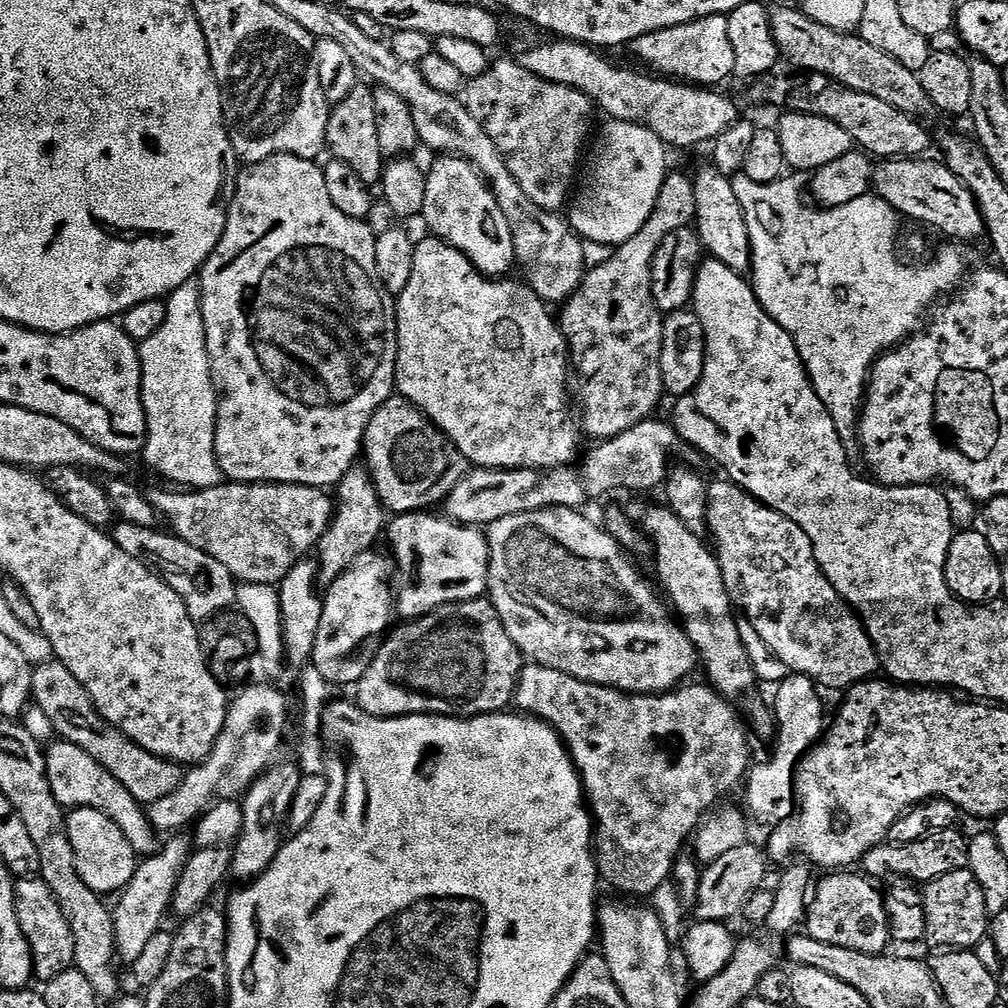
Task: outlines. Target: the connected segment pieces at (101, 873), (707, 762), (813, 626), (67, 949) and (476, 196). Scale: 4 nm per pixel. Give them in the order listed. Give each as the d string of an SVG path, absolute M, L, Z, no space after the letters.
M73 808L67 813L70 846L74 846L74 858L78 862L78 874L90 890L101 894L119 894L134 878L138 853L126 842L126 834L106 814L97 808Z
M528 662L521 667L520 675L516 678L516 694L514 704L521 713L534 716L538 720L554 729L564 741L564 747L568 749L568 757L580 776L580 787L583 788L587 807L594 821L594 855L599 875L612 888L625 892L625 897L644 896L651 898L658 890L658 886L669 883L672 872L672 863L684 844L684 839L691 837L702 821L717 807L719 796L724 796L736 783L745 779L749 771L748 764L748 736L746 724L740 721L740 716L735 712L733 705L725 700L715 688L707 683L689 683L687 686L677 687L675 690L663 694L629 694L618 692L615 688L607 688L601 684L582 682L570 674L562 674L562 670L550 670L546 666L535 662Z
M733 487L731 491L732 496L713 495L711 499L709 499L708 531L710 533L711 543L714 545L716 561L720 563L720 569L722 570L724 588L727 590L728 595L731 596L733 605L750 620L751 625L758 630L759 637L762 638L770 651L786 664L789 673L808 676L810 679L816 681L817 685L824 690L827 690L827 688L841 688L841 690L847 690L854 684L875 677L877 673L881 671L882 660L876 651L875 645L872 644L871 637L868 636L868 631L864 628L864 621L856 615L855 608L849 606L848 603L841 598L838 594L838 590L834 590L834 586L828 581L823 570L820 569L816 555L812 553L810 538L802 530L802 526L798 526L790 518L786 518L782 513L773 510L773 508L767 508L766 505L761 504L759 500L756 500L742 488Z
M20 878L15 881L16 913L22 926L22 934L26 934L26 942L32 951L32 970L37 981L47 982L58 978L58 974L67 972L76 962L74 954L74 934L70 930L70 922L66 922L66 914L62 914L62 906L54 898L50 886L39 878Z
M445 155L426 175L426 202L422 220L432 227L431 235L456 248L486 276L504 278L517 263L510 226L483 177L467 160Z

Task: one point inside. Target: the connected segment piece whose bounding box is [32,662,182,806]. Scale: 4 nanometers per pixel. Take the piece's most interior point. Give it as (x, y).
(60, 696)

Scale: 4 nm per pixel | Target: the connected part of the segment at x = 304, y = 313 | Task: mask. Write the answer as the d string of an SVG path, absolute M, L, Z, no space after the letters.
M271 156L257 164L247 165L247 167L237 175L236 192L232 195L232 205L228 207L228 221L224 227L224 233L218 242L218 246L212 251L210 258L198 273L200 309L204 315L204 325L206 326L208 357L212 363L212 379L218 389L219 396L216 406L216 461L218 462L221 473L223 473L229 481L238 484L305 484L311 488L328 490L339 484L343 476L357 463L364 443L364 431L370 422L370 418L378 410L378 406L382 406L394 394L394 389L396 387L396 355L398 354L396 300L384 289L382 282L378 278L378 270L376 269L376 263L374 262L376 238L377 236L372 232L370 226L365 221L355 220L346 214L342 214L342 210L338 210L338 206L334 206L334 202L330 202L330 194L326 194L324 169L316 160L303 160L297 156Z

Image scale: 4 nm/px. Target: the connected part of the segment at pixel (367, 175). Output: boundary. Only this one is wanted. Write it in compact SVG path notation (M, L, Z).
M357 83L356 88L350 90L350 94L346 94L346 98L342 98L342 102L338 102L329 111L328 129L326 130L326 144L330 152L332 148L331 155L335 159L346 162L346 166L350 166L350 170L354 170L354 174L358 174L358 178L362 178L362 182L369 186L379 185L383 181L386 163L382 154L382 146L378 146L378 118L374 118L375 97L375 91L367 83Z

